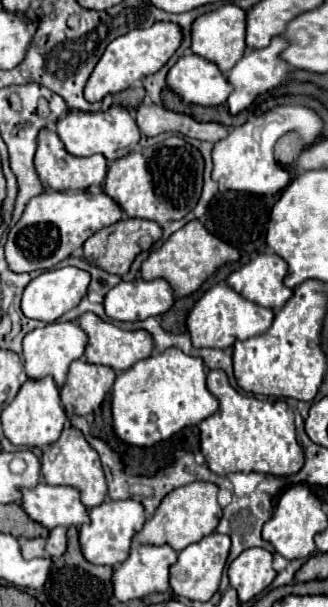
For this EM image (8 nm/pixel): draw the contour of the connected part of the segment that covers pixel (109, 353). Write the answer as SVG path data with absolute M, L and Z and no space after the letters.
M88 312L80 316L80 328L88 334L88 346L86 346L86 360L90 364L104 364L118 372L128 370L128 366L134 366L138 360L144 360L152 354L152 334L146 330L122 330L110 322L104 322L100 316Z

